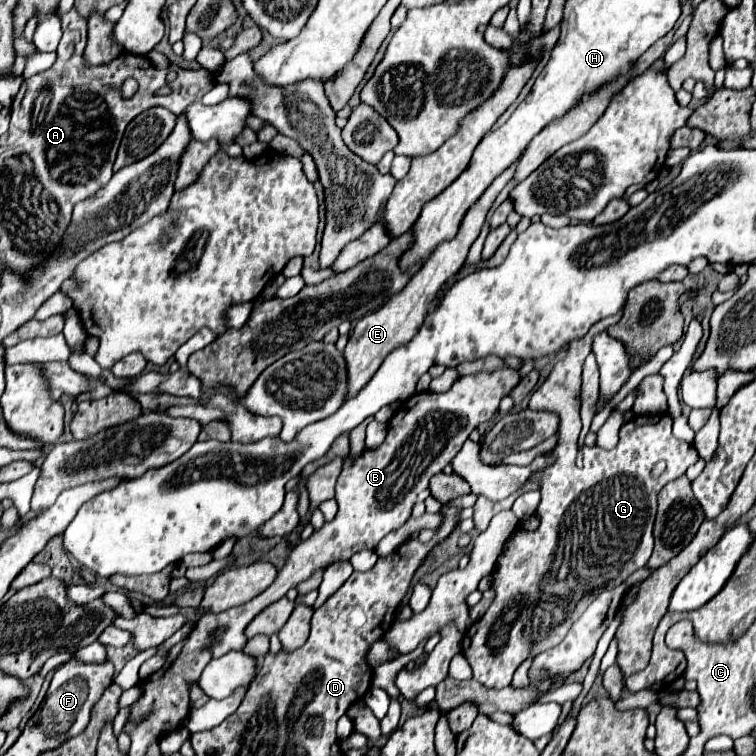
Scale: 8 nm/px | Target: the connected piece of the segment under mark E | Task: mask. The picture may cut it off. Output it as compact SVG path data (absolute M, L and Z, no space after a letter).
M514 162L510 168L506 168L506 172L502 172L498 176L498 180L494 180L494 184L490 184L490 188L476 200L476 204L470 208L470 212L466 212L466 216L462 218L458 234L452 240L440 242L438 248L434 248L434 254L424 262L424 266L410 278L410 282L398 294L394 294L380 310L366 314L356 324L354 332L350 334L348 346L344 350L346 366L348 366L348 380L350 380L350 396L354 396L358 390L362 390L370 382L374 372L380 368L382 360L394 348L410 342L410 338L418 332L418 328L422 326L424 316L430 310L430 304L432 304L436 292L442 288L442 284L448 278L452 278L462 268L472 242L478 238L478 234L480 234L480 230L482 230L482 226L486 222L486 214L488 214L490 206L494 204L494 200L500 194L500 190L512 180L512 176L516 172L516 166L518 166L518 162Z

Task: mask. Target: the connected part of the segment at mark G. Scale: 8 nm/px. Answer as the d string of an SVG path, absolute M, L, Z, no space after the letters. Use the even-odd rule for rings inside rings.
M622 312L596 322L588 334L580 340L572 340L568 344L566 358L560 360L546 382L532 394L528 408L530 410L550 410L560 416L560 440L552 450L556 462L546 470L532 474L542 482L542 500L538 506L540 528L534 532L514 530L514 534L506 540L504 550L494 566L494 588L496 598L488 612L472 624L462 640L462 654L474 670L474 680L484 684L486 688L506 688L512 682L516 668L530 656L536 656L548 648L560 644L570 628L570 624L586 610L586 606L598 596L602 590L612 590L628 580L638 568L646 566L652 548L652 526L656 516L656 496L658 492L672 480L686 474L688 466L698 462L698 452L692 444L674 438L672 434L672 418L668 414L648 414L648 416L632 416L620 428L618 446L612 450L588 448L584 446L584 468L576 468L578 454L578 438L582 429L580 418L580 374L586 356L590 354L590 340L594 332L602 332L608 326L616 324L622 318ZM664 460L666 470L658 478L652 478L652 468L656 462Z

